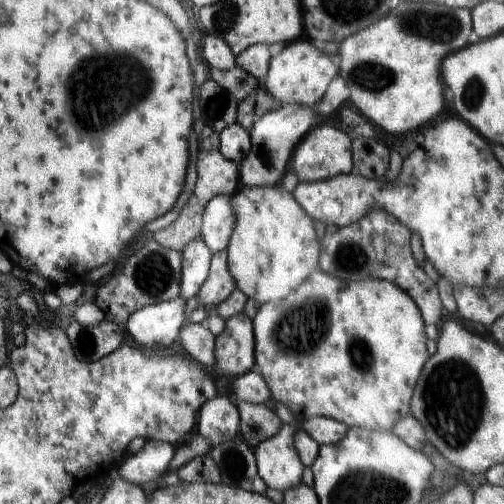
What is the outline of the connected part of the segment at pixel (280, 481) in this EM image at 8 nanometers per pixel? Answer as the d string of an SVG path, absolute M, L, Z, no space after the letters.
M282 424L280 430L254 449L260 478L265 485L284 492L302 483L304 465L294 444L298 424Z

